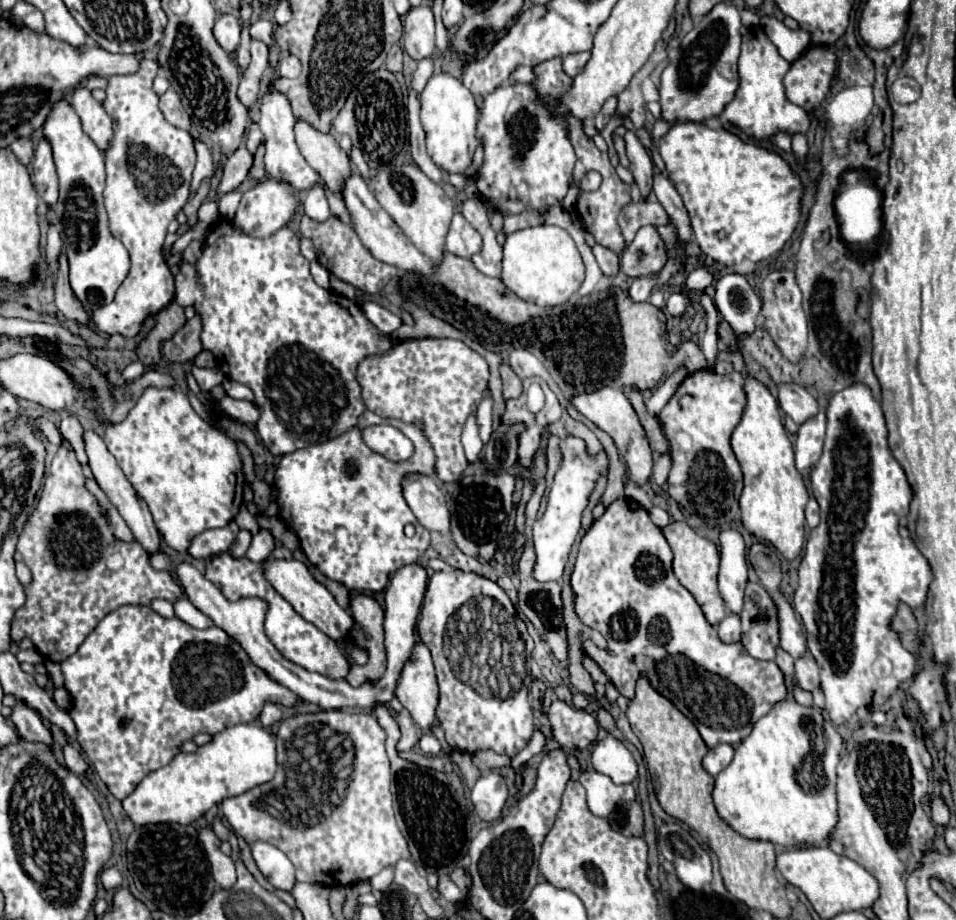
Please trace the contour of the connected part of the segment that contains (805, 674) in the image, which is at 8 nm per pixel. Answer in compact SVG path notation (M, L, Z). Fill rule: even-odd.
M809 650L795 660L795 682L803 690L815 690L819 686L819 666Z

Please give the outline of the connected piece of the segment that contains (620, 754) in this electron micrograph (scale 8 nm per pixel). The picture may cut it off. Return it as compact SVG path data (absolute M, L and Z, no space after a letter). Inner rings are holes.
M611 734L595 744L591 762L597 772L609 776L615 784L631 784L637 778L637 762L633 754Z

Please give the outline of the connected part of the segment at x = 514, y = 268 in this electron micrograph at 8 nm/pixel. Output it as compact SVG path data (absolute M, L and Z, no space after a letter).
M535 226L517 230L507 236L503 244L503 284L519 298L537 306L557 306L567 302L579 290L585 278L585 266L573 238L557 226Z

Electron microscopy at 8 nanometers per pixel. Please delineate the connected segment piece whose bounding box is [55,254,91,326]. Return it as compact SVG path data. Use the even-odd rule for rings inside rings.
M61 254L59 260L59 270L57 270L57 282L55 282L55 304L59 308L59 312L69 318L75 320L83 326L89 326L91 318L89 314L83 310L81 302L77 300L77 296L73 294L71 286L69 286L69 266L67 266L67 256Z

